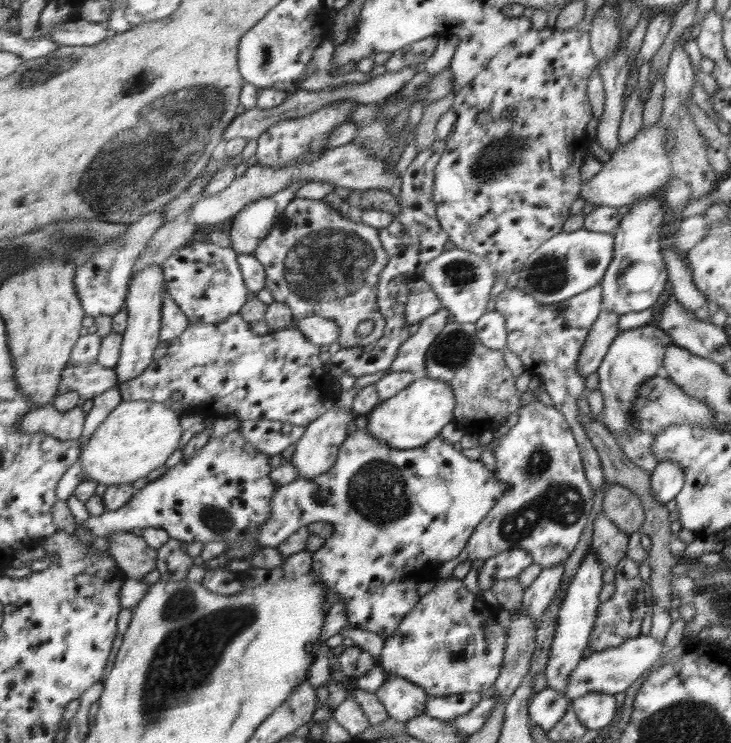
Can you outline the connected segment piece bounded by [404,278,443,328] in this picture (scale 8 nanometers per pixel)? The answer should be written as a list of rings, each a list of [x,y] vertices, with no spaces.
[[[424,278],[413,282],[413,287],[409,291],[410,294],[404,307],[404,318],[408,328],[428,316],[432,316],[439,308],[443,307],[438,295]]]

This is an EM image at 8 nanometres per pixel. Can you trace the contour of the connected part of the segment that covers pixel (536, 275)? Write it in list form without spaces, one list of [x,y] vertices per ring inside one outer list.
[[[584,227],[575,232],[556,234],[556,237],[544,242],[527,258],[524,266],[518,271],[520,277],[515,287],[531,294],[545,305],[567,301],[568,298],[576,297],[601,284],[607,274],[607,268],[614,260],[614,243],[612,234],[600,234]]]

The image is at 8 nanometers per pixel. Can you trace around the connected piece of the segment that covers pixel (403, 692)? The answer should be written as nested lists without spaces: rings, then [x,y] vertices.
[[[399,675],[389,676],[386,684],[374,693],[384,705],[388,717],[402,723],[412,721],[427,708],[427,691]]]

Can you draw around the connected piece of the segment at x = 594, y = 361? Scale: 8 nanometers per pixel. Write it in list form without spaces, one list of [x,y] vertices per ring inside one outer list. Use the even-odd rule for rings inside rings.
[[[602,310],[595,321],[595,328],[587,337],[582,352],[579,353],[579,373],[584,377],[597,372],[602,359],[606,356],[612,341],[619,335],[618,323],[621,314]]]

